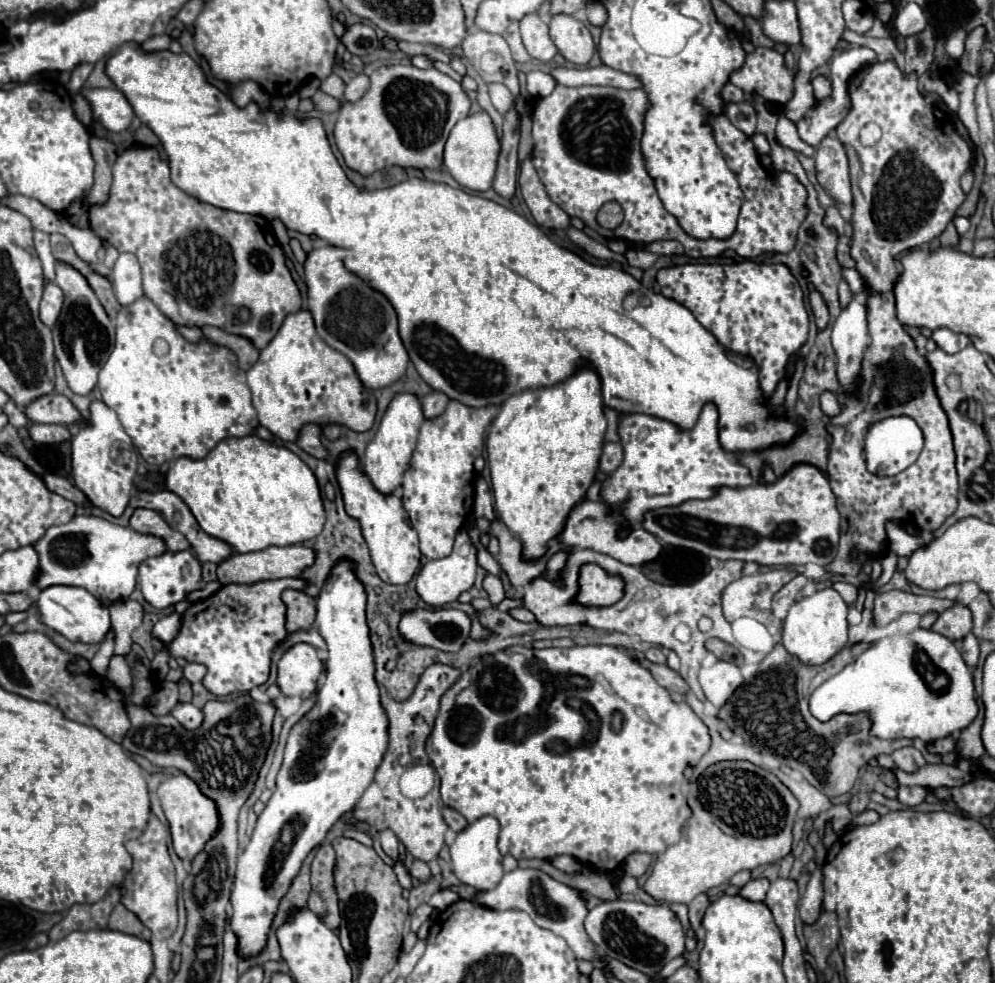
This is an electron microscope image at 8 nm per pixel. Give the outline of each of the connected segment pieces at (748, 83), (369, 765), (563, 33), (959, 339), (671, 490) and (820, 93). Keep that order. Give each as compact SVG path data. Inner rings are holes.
M757 47L753 53L747 53L743 67L733 71L729 81L749 95L785 105L793 97L795 75L785 67L781 53Z
M339 561L317 597L315 629L327 641L329 649L325 683L317 691L317 703L313 705L313 709L291 729L273 797L267 801L265 811L259 815L251 841L237 861L235 887L231 893L231 929L235 929L235 933L239 933L239 941L243 941L243 949L239 949L243 957L257 955L265 947L279 901L287 893L293 877L299 873L303 859L309 855L311 849L319 847L331 825L341 819L343 813L353 811L363 791L373 783L375 769L379 767L379 761L387 751L387 715L381 707L379 687L373 677L375 663L365 621L365 603L365 589L355 573L351 573L351 563Z
M565 13L553 15L549 21L549 35L567 61L577 65L585 65L591 61L595 43L589 29L579 19Z
M945 327L935 329L931 337L933 337L935 343L937 343L943 351L947 351L947 353L957 353L959 349L963 349L963 347L969 345L969 337L967 337L967 335L963 335L963 333L953 333L953 331L945 329Z
M705 403L699 415L699 421L695 423L693 429L683 431L671 421L643 415L643 413L631 413L631 415L621 415L619 417L619 437L621 437L621 447L623 447L623 463L601 483L601 499L615 511L621 511L621 517L625 521L619 523L621 529L617 533L619 539L627 537L631 529L639 527L645 519L647 511L655 511L661 507L677 507L685 501L691 499L709 499L715 497L715 493L721 487L749 487L749 469L739 463L739 453L729 453L721 447L719 443L719 413L713 403Z
M817 75L811 79L811 87L813 87L813 97L817 101L825 99L831 95L831 79L825 77L825 75Z

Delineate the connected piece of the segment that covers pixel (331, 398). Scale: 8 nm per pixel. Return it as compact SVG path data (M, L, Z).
M299 309L297 313L289 313L277 331L277 335L269 341L265 349L261 349L257 363L245 373L247 385L251 389L253 407L259 415L259 423L267 427L273 435L281 437L283 441L295 441L295 433L299 433L299 425L307 421L315 421L319 425L325 423L339 423L353 431L367 431L375 421L377 403L369 391L363 391L359 385L359 377L355 377L355 367L343 353L331 349L315 331L313 317L307 309Z

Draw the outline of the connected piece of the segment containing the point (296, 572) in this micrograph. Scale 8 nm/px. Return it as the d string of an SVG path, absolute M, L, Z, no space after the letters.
M287 545L287 547L267 547L263 551L255 553L237 553L223 561L217 569L217 577L221 585L229 583L241 583L241 585L253 585L259 581L273 581L283 577L299 577L303 569L311 567L315 563L315 551L305 545Z

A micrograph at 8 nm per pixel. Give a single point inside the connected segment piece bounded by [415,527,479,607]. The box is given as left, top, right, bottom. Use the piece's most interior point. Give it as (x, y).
(440, 581)

